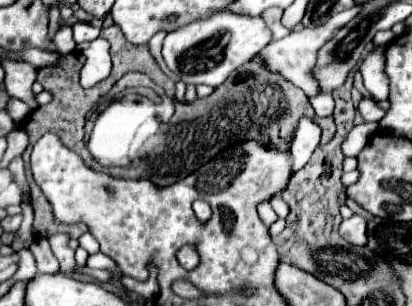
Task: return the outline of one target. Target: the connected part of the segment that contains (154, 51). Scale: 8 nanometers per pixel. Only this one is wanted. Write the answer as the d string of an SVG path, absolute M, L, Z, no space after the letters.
M164 31L156 33L148 42L149 50L154 59L156 60L158 66L162 68L162 72L164 72L164 74L166 74L174 82L178 82L180 80L180 76L178 76L178 74L174 74L174 72L169 70L161 54L163 40L166 35L167 33Z

